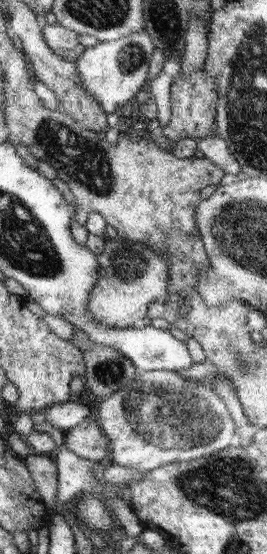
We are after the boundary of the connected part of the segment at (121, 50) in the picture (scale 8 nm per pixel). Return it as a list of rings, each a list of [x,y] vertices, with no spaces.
[[[146,30],[129,34],[113,42],[99,41],[95,47],[86,48],[84,54],[75,62],[82,77],[80,84],[101,103],[105,114],[119,113],[127,101],[134,102],[136,94],[145,85],[155,48],[153,38]]]

